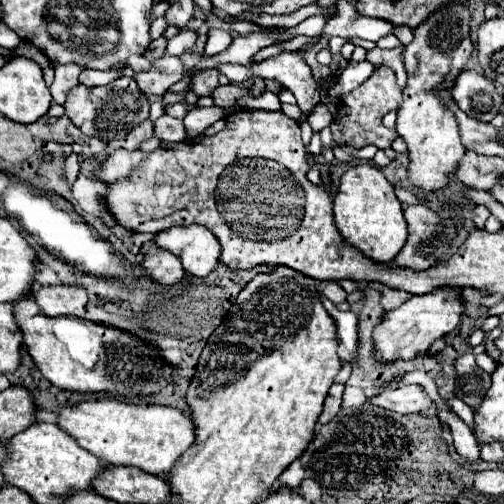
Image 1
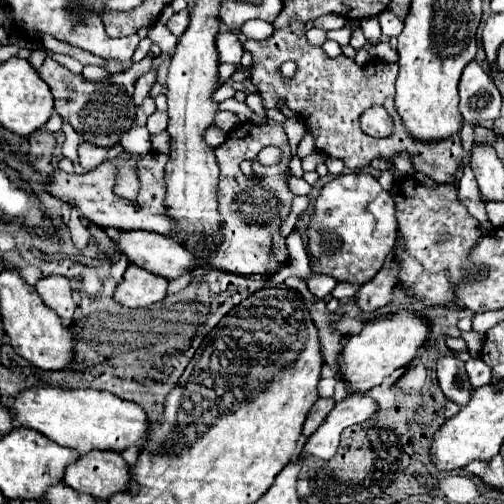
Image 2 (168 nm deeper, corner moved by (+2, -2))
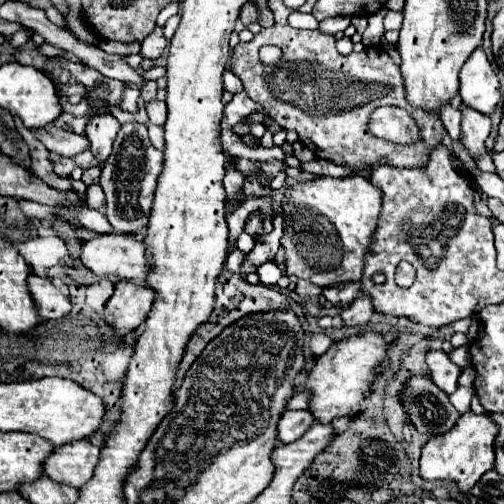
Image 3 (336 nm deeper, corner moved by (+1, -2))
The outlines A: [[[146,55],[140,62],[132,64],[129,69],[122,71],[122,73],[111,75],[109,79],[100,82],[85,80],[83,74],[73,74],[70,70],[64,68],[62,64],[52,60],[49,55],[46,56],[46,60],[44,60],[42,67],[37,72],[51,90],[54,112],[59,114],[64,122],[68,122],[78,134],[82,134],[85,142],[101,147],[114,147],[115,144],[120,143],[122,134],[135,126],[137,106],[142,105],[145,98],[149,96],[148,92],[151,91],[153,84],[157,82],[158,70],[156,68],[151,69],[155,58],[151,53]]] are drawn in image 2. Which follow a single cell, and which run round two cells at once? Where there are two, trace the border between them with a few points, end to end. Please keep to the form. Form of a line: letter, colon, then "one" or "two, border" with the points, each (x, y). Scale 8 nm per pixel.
A: two, border (151, 69), (135, 80), (132, 101), (136, 106)

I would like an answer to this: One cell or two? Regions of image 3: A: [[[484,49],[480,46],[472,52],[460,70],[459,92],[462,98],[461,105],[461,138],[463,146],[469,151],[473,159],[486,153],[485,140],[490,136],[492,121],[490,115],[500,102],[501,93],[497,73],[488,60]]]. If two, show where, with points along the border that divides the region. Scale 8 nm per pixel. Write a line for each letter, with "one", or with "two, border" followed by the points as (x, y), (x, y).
A: two, border (463, 105), (465, 104), (489, 115)

